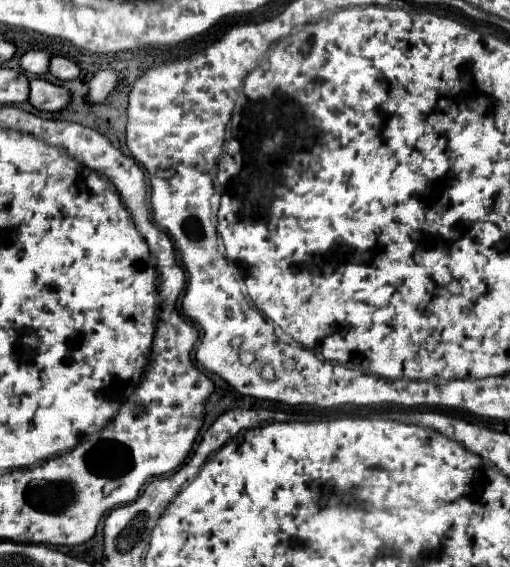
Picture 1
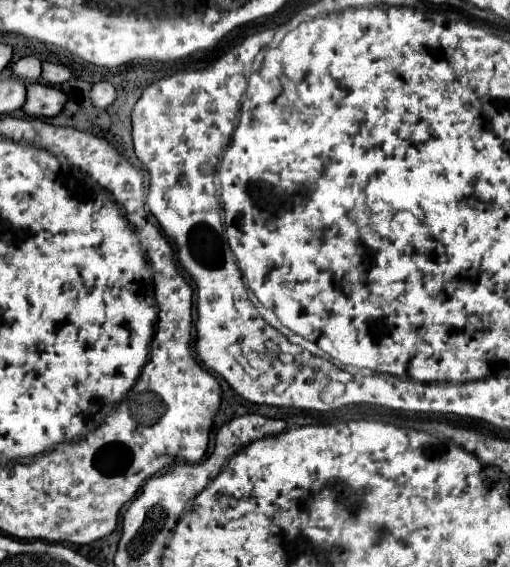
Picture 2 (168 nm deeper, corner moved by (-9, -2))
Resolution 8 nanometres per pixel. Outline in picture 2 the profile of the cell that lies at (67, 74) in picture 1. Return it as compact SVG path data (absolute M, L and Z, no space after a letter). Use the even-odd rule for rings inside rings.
M43 62L43 74L41 76L49 84L63 84L71 78L71 70L67 66L61 66L61 64Z

